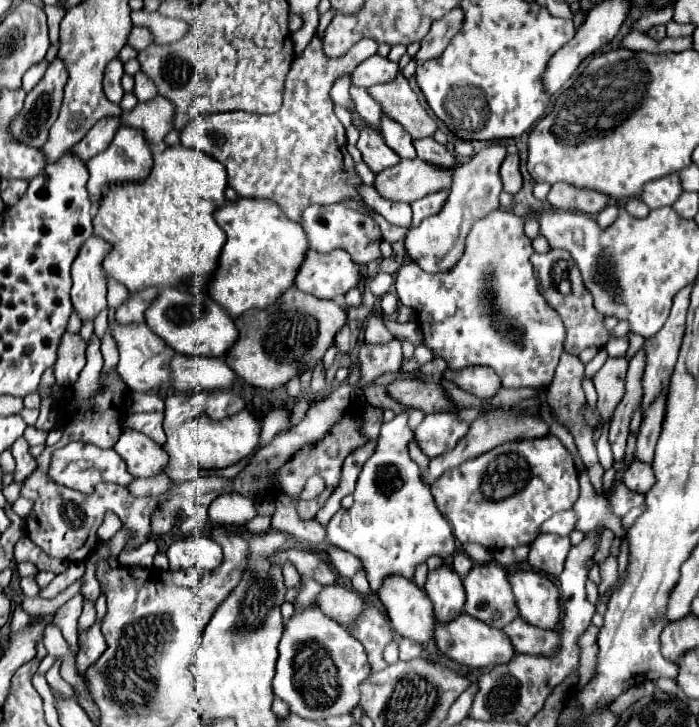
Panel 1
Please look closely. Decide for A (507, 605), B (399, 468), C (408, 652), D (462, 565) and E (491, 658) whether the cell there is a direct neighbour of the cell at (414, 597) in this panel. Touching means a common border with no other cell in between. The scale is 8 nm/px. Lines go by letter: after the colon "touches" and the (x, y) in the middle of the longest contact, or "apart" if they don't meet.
A: apart
B: touches (393, 575)
C: touches (415, 641)
D: apart
E: touches (433, 636)

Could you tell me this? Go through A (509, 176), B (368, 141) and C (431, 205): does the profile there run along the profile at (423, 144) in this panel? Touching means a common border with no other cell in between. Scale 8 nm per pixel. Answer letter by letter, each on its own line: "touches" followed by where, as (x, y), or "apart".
A: apart
B: apart
C: apart

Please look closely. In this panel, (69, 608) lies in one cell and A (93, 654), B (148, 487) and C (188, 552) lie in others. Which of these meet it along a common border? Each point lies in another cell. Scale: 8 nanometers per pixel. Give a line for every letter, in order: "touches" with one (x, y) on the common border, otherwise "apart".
A: touches (77, 644)
B: apart
C: apart

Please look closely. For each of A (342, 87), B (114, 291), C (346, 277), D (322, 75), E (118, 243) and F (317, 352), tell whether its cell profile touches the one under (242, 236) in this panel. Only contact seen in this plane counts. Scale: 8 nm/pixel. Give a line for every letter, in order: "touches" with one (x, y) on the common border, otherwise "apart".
A: apart
B: apart
C: touches (298, 267)
D: touches (275, 203)
E: touches (223, 244)
F: touches (267, 306)

